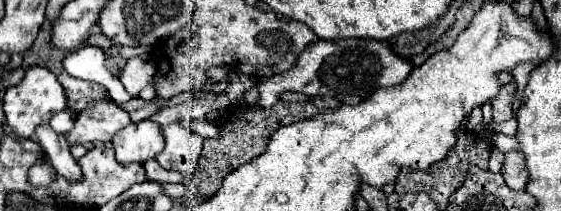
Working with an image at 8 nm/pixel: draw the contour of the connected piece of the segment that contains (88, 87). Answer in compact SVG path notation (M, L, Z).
M61 73L59 83L63 85L65 95L67 95L67 103L75 113L83 111L83 107L87 107L87 103L93 103L95 99L105 97L105 87L103 85L83 81L83 79L75 79L69 73Z

